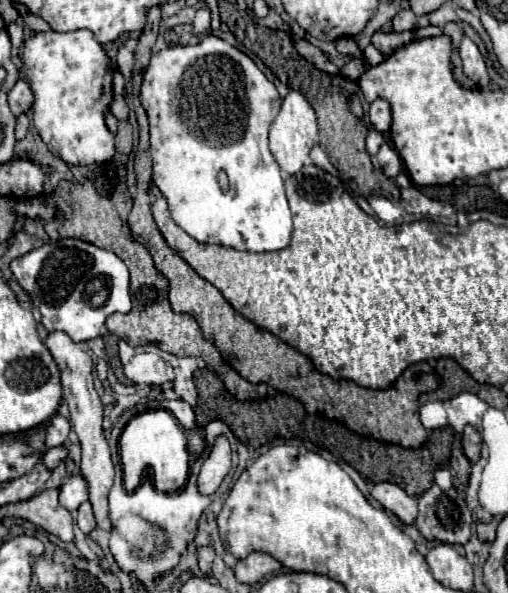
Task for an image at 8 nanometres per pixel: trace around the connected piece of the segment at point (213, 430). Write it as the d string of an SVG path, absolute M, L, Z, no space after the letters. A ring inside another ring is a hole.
M214 420L214 422L210 422L208 426L206 426L206 442L208 442L208 448L212 448L214 446L214 442L216 442L216 438L218 436L226 436L228 440L230 440L230 444L232 444L232 450L236 448L236 438L234 438L234 434L232 434L232 430L224 424L224 422L220 422L220 420Z

